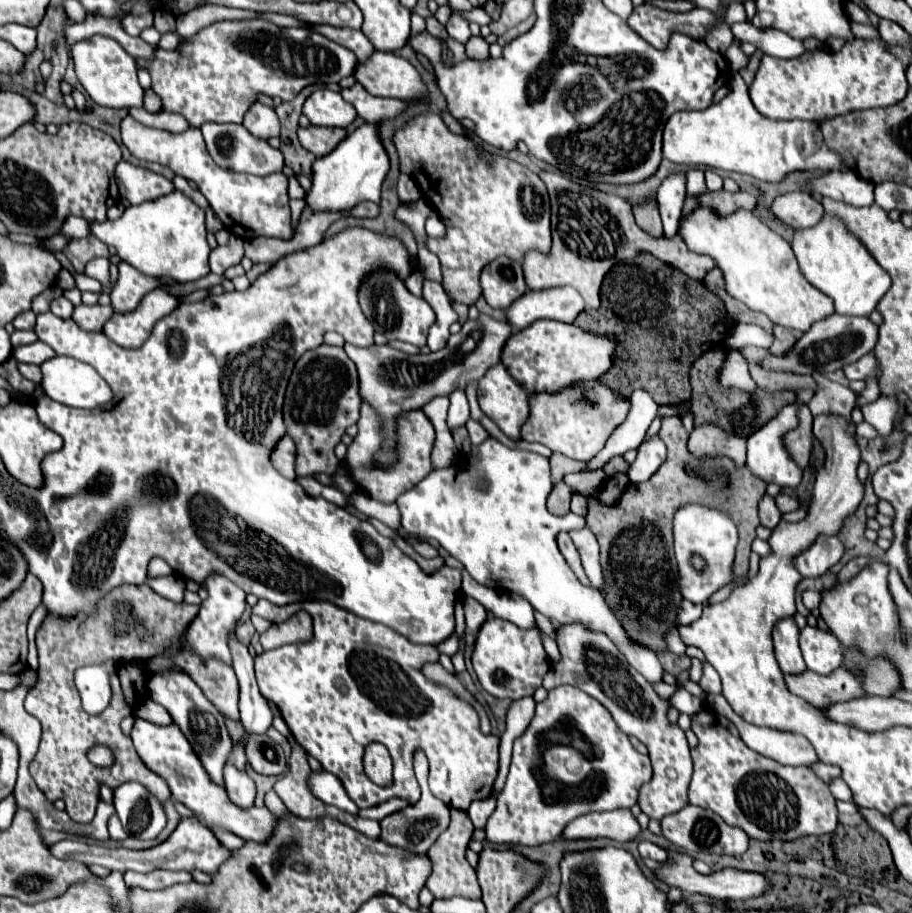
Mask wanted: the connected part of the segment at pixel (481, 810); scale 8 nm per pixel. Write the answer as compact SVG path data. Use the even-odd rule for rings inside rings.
M489 796L485 802L473 802L467 810L473 826L485 826L493 808L495 808L495 798L493 796Z

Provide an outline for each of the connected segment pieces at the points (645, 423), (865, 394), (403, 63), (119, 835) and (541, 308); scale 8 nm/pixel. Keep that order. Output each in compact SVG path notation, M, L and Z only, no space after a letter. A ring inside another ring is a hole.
M635 390L631 394L631 410L621 426L615 428L605 448L591 460L589 470L601 468L609 458L625 454L631 448L637 448L643 442L643 436L659 412L659 404L645 390Z
M868 378L865 382L866 388L857 394L856 407L858 408L861 408L861 406L864 406L865 404L874 402L880 396L879 386L875 378Z
M375 52L365 64L357 66L355 78L375 96L413 100L427 94L415 66L393 52Z
M116 814L112 815L109 819L108 830L110 838L115 841L125 840L129 836L129 834L125 832L125 828L123 828L123 825Z
M549 288L549 290L527 290L507 308L507 322L513 330L523 330L535 320L557 320L573 322L585 308L583 298L573 288Z

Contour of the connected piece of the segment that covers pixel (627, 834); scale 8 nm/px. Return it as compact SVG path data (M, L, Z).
M629 808L611 812L589 812L573 822L563 832L563 838L611 838L615 842L629 842L637 838L641 826Z

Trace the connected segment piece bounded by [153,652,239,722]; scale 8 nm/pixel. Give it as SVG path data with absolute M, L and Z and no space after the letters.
M189 652L177 654L173 660L153 662L153 666L169 666L169 662L177 662L177 666L181 666L199 684L209 702L225 718L239 722L239 682L231 666L223 666L223 662L217 662L215 658L203 662Z

